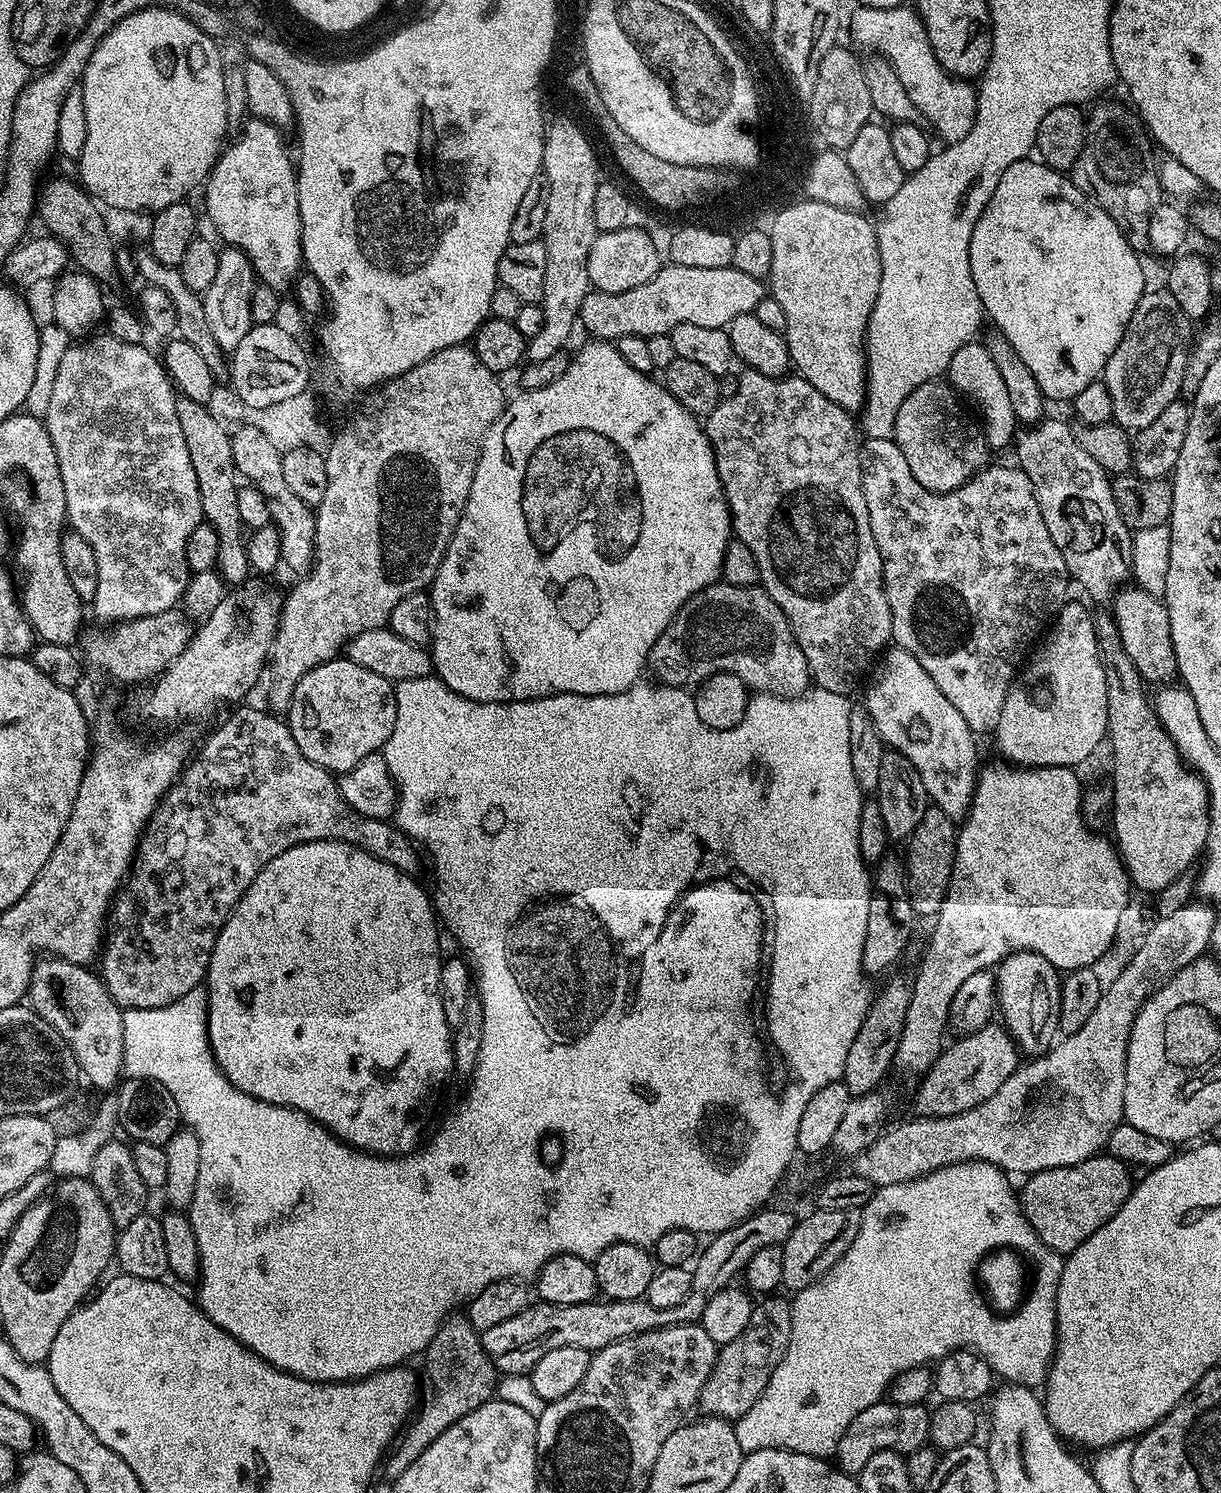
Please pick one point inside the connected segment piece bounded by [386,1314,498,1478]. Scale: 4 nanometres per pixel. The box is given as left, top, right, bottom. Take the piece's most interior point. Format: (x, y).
(460, 1376)

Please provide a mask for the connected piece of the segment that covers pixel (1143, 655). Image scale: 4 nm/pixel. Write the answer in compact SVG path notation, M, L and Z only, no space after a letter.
M1137 586L1121 587L1111 601L1110 615L1118 626L1122 650L1130 654L1130 662L1138 666L1138 674L1142 679L1151 683L1153 680L1156 686L1164 686L1177 679L1174 646L1170 634L1170 614L1161 597L1148 594Z

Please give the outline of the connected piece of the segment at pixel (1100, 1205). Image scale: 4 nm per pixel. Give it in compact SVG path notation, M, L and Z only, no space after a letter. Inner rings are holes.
M1097 1154L1074 1166L1058 1166L1033 1172L1024 1189L1019 1189L1020 1207L1038 1238L1050 1250L1067 1254L1090 1234L1094 1234L1126 1202L1132 1192L1134 1179L1129 1165L1107 1154Z

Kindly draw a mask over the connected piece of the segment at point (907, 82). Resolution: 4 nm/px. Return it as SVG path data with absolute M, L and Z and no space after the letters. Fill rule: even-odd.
M912 6L898 8L865 8L857 7L858 10L852 16L852 21L847 21L846 28L852 31L852 36L864 48L869 48L869 53L877 57L884 57L890 66L897 72L898 78L906 88L911 102L914 102L921 114L925 116L931 131L944 139L944 142L961 140L976 122L976 88L967 79L954 76L938 62L934 50L930 46L930 38L926 34L926 26L920 21L920 13Z

